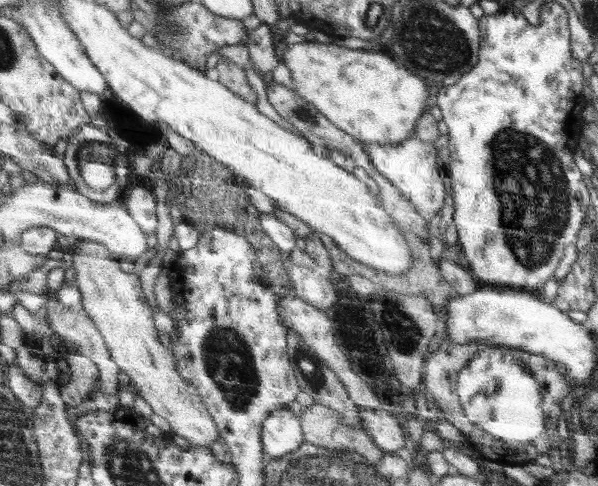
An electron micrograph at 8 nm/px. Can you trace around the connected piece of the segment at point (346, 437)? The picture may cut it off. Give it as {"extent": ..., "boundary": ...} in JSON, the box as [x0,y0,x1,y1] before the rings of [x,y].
{"extent":[301,403,384,464],"boundary":[[[314,403],[303,409],[301,416],[302,432],[306,442],[316,444],[321,451],[326,450],[348,450],[349,452],[359,452],[371,464],[378,464],[384,455],[384,450],[380,449],[363,427],[351,428],[345,424],[337,411],[326,406]]]}

